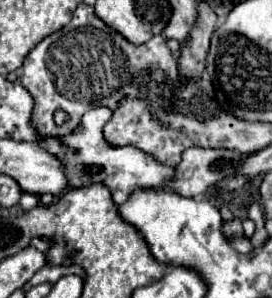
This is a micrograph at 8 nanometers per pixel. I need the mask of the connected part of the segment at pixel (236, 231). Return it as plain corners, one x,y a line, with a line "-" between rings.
235,217
233,221
225,221
225,223
221,225
221,231
223,231
223,237
225,237
225,239
231,239
231,237
243,237
241,219

